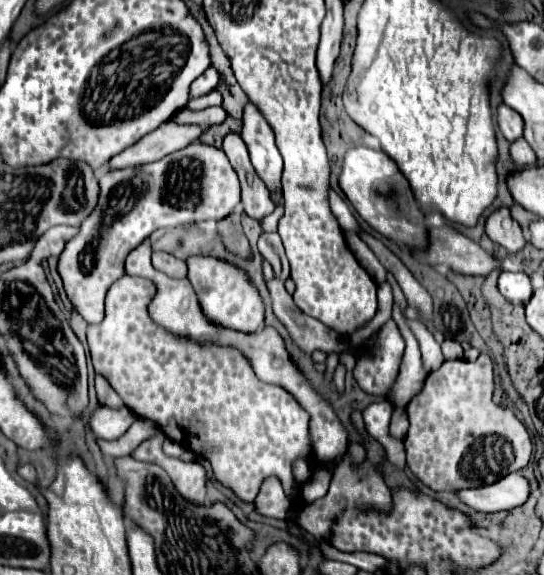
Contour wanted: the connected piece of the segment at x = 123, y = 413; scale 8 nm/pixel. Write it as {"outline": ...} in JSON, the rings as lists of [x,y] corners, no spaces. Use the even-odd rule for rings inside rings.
{"outline":[[[99,407],[95,411],[95,415],[91,417],[91,429],[101,439],[115,440],[131,427],[133,421],[135,421],[135,415],[127,407],[123,407],[119,411]]]}

